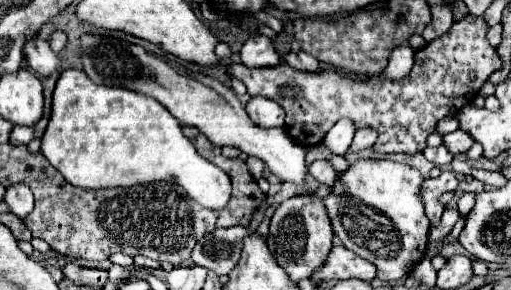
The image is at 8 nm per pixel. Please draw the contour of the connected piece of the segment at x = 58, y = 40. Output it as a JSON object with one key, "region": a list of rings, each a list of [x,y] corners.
{"region":[[[56,30],[56,32],[52,32],[50,36],[48,36],[48,44],[50,44],[50,48],[58,54],[64,46],[66,46],[66,34],[64,32],[60,32],[60,30]]]}

